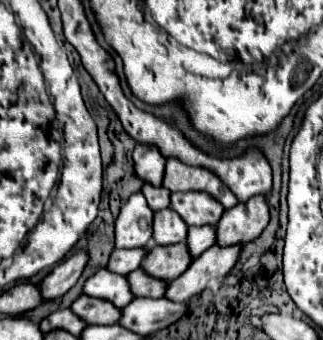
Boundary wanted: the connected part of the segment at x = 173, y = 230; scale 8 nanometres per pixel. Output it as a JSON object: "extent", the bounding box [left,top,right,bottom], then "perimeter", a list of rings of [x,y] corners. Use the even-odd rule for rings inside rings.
{"extent":[152,208,186,246],"perimeter":[[[164,208],[162,212],[154,212],[152,220],[152,238],[156,244],[170,246],[186,240],[186,224],[182,224],[182,218],[172,210]]]}

